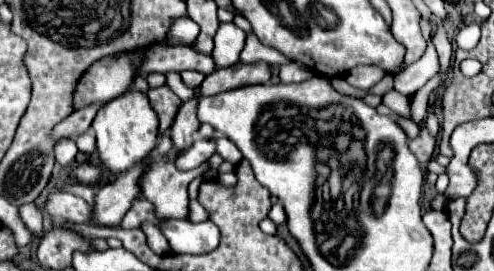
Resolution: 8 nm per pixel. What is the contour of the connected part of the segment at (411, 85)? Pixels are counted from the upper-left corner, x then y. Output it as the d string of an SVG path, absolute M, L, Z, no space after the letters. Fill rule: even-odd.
M422 17L420 25L422 34L427 41L426 53L416 63L408 65L402 73L398 73L394 77L394 89L406 97L412 97L420 87L424 87L424 83L430 77L434 77L440 71L438 55L436 55L436 49L432 45L432 25Z

